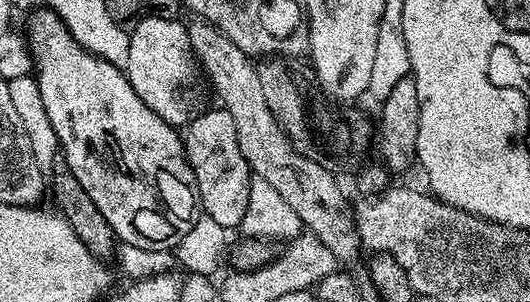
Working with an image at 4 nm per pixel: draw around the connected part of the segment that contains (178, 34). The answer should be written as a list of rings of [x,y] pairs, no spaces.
[[[146,18],[133,25],[129,33],[128,62],[124,69],[141,101],[177,128],[189,124],[206,106],[204,78],[191,49],[188,26],[180,21],[178,18]]]

